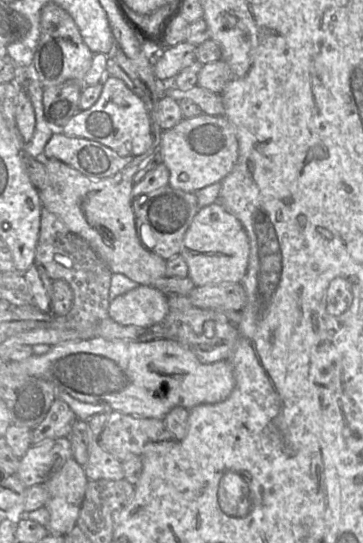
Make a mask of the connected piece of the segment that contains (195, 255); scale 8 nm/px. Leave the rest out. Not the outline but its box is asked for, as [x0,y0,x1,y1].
[180,202,250,287]

